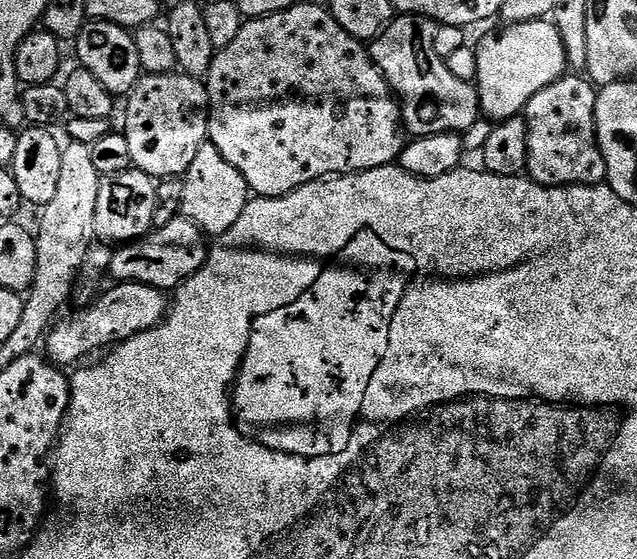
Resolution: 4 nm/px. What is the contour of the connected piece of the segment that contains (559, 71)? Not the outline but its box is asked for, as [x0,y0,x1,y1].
[474,19,569,123]

